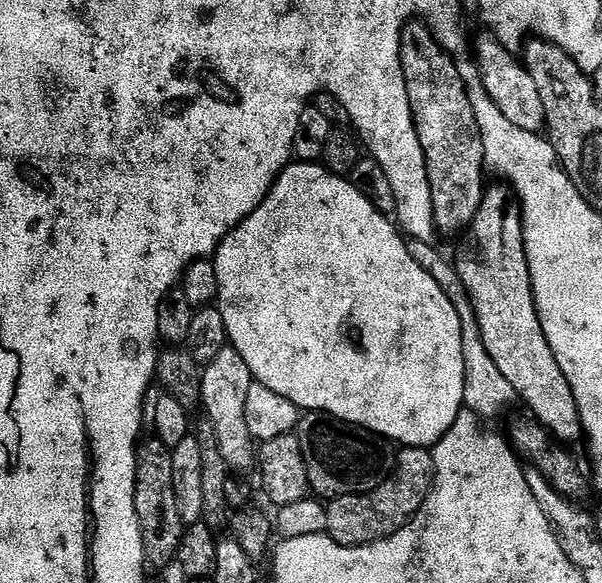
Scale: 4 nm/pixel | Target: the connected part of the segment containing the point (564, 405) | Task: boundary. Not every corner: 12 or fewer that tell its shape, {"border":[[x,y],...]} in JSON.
{"border":[[488,185],[455,268],[483,343],[552,439],[584,437],[541,328],[510,186]]}

